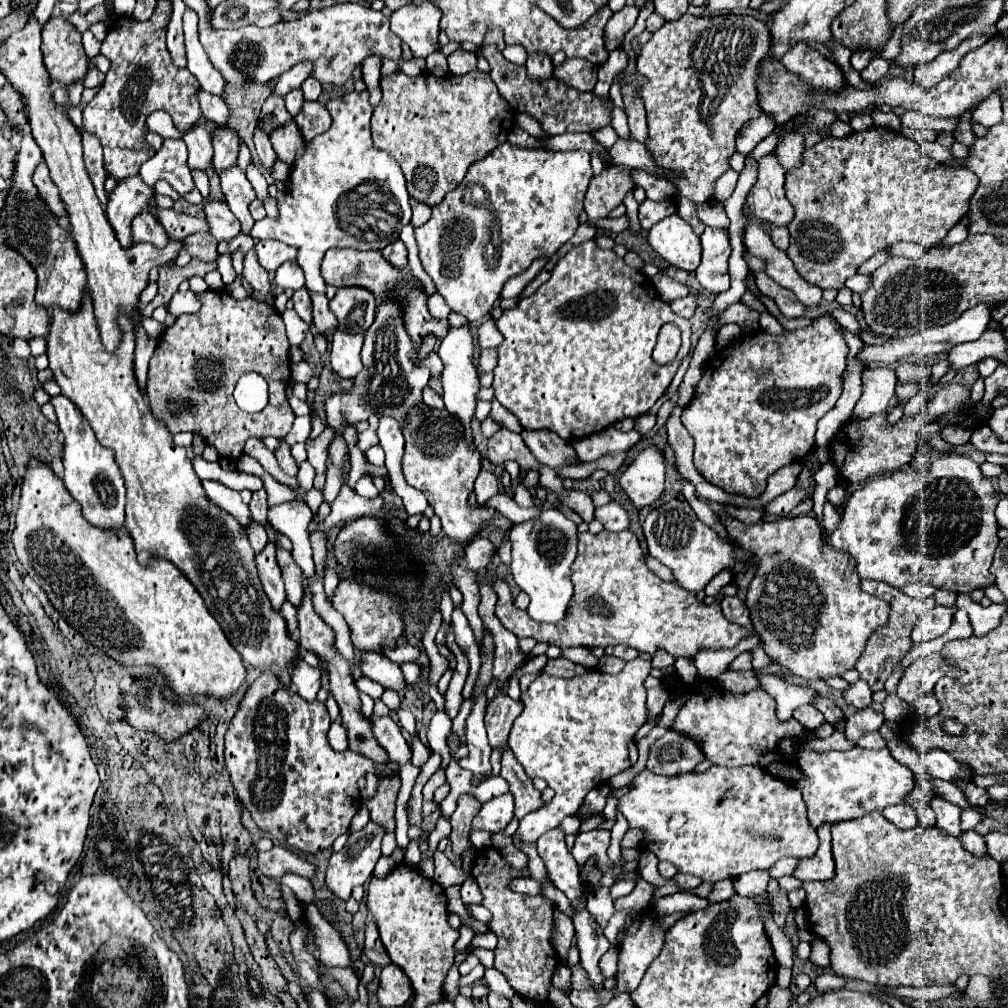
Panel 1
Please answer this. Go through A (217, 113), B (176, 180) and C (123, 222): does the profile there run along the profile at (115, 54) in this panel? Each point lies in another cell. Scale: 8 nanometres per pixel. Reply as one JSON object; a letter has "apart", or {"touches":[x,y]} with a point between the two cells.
{"A":{"touches":[199,103]},"B":{"touches":[145,161]},"C":{"touches":[128,176]}}

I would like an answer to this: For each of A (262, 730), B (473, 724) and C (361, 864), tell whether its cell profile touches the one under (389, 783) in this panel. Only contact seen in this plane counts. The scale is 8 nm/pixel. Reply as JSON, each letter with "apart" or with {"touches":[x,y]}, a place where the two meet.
{"A":{"touches":[388,775]},"B":"apart","C":{"touches":[378,825]}}

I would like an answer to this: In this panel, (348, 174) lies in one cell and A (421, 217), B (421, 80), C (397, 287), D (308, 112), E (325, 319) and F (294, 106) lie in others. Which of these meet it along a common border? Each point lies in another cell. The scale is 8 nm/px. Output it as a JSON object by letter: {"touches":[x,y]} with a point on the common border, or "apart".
{"A":{"touches":[411,211]},"B":{"touches":[389,154]},"C":{"touches":[341,247]},"D":{"touches":[328,128]},"E":{"touches":[315,291]},"F":"apart"}

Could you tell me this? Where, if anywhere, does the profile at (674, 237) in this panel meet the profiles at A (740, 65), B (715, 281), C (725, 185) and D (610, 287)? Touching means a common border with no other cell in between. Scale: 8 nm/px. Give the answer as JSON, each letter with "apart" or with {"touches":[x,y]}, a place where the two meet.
{"A":{"touches":[687,222]},"B":{"touches":[700,254]},"C":"apart","D":"apart"}

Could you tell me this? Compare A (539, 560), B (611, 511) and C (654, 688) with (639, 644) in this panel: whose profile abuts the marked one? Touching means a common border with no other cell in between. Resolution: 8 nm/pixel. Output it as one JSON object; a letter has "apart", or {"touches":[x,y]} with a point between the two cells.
{"A":{"touches":[571,595]},"B":{"touches":[616,531]},"C":"apart"}

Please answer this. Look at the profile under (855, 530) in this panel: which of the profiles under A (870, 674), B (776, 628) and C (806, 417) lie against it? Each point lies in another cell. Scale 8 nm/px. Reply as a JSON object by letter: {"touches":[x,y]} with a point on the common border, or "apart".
{"A":{"touches":[881,582]},"B":{"touches":[848,557]},"C":"apart"}

